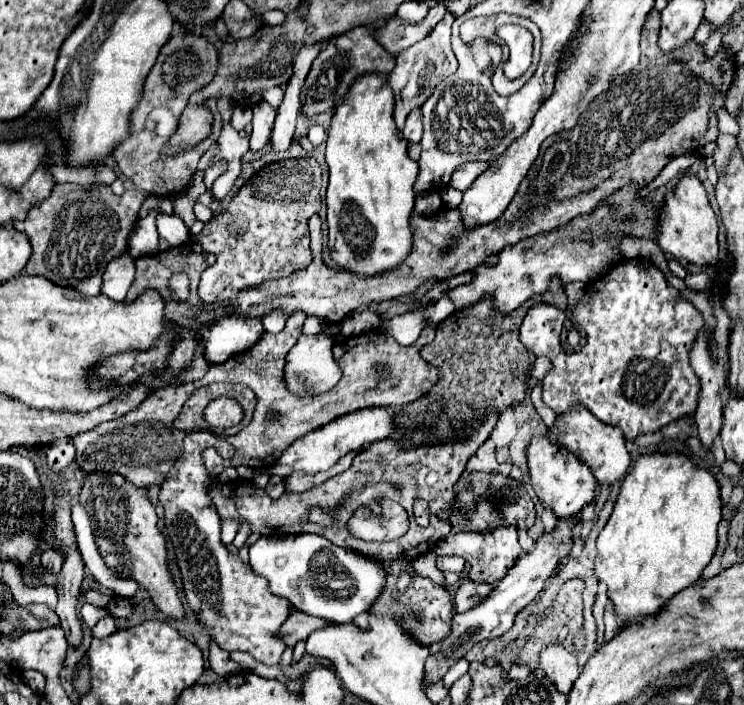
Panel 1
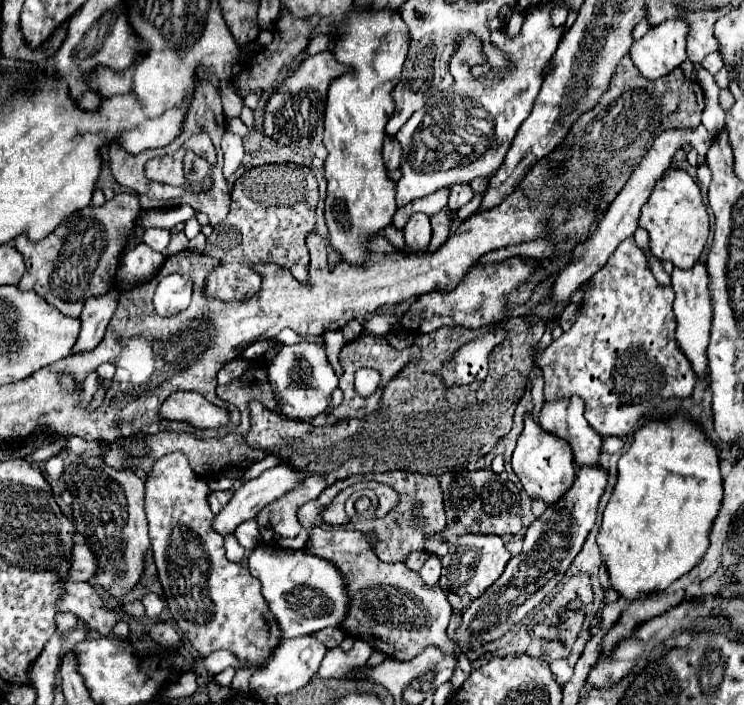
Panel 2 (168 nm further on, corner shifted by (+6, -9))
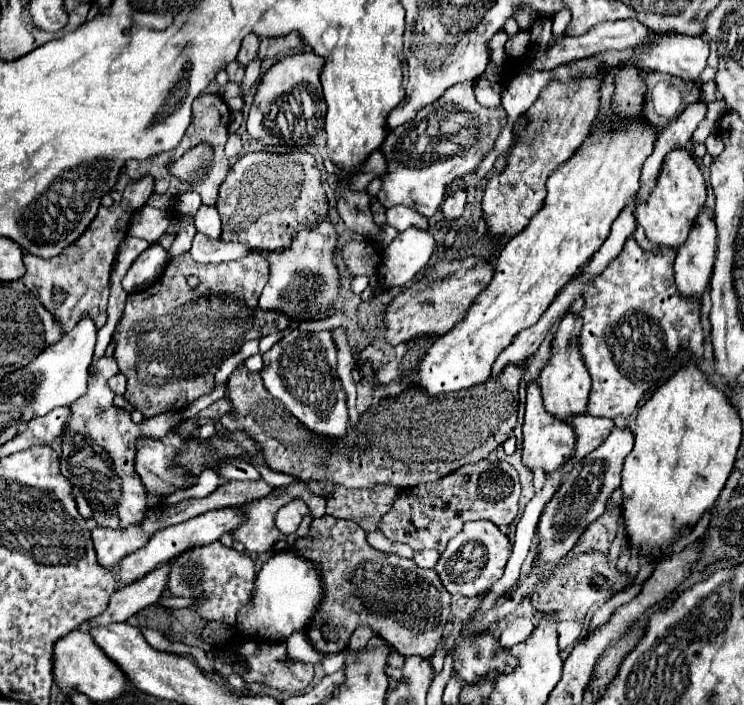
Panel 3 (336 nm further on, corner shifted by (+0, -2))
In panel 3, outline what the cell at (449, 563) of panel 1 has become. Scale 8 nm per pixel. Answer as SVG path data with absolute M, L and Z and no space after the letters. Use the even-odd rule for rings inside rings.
M420 550L420 552L414 552L414 562L420 568L434 568L438 558L440 558L438 550Z

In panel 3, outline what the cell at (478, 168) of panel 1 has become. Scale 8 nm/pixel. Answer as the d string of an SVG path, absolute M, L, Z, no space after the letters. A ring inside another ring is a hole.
M456 190L456 192L450 192L446 196L446 200L442 202L442 214L444 214L444 220L446 222L452 222L452 220L458 220L464 212L464 204L466 204L466 192L464 190Z

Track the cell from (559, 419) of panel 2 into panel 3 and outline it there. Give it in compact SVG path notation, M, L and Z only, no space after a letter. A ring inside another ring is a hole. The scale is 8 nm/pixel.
M568 312L562 320L560 326L552 338L550 344L550 358L544 364L542 372L540 372L540 388L542 388L542 398L544 398L544 406L550 414L554 414L560 420L570 420L576 414L586 412L586 404L588 404L588 394L590 394L590 374L584 368L584 362L580 358L580 316Z

